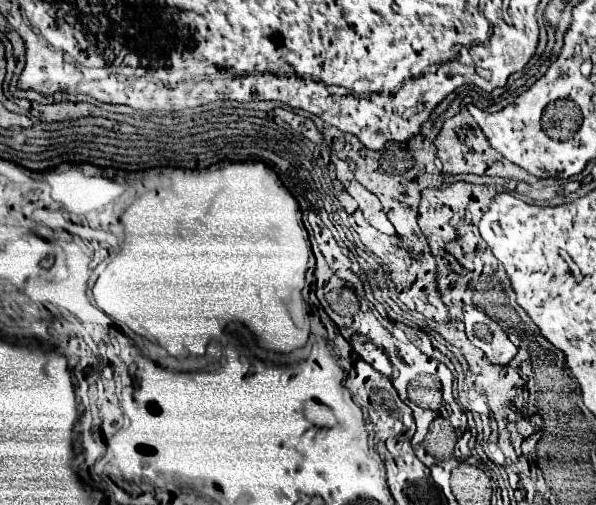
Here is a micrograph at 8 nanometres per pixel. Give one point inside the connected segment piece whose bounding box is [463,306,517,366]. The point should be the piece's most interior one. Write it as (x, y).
(486, 334)

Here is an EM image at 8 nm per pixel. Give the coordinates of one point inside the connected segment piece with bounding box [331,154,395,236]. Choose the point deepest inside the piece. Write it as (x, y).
(369, 203)

